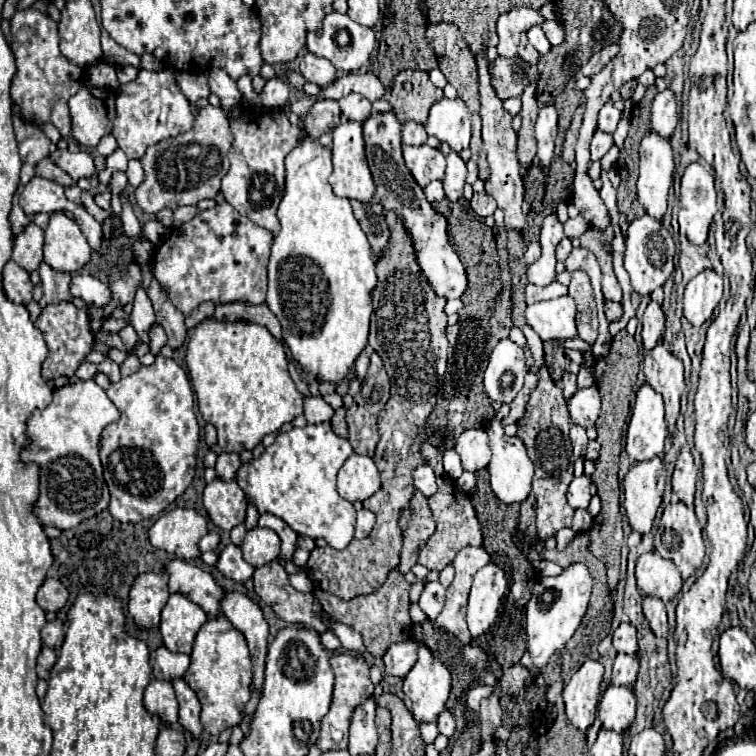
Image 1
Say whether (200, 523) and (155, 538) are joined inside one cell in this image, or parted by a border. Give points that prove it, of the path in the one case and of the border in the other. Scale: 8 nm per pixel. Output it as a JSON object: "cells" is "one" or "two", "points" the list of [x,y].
{"cells":"one","points":[[177,532]]}

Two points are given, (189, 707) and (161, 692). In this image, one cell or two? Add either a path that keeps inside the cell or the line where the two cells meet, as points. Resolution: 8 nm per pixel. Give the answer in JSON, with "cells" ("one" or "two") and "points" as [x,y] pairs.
{"cells":"two","points":[[172,683],[179,704],[179,722]]}

